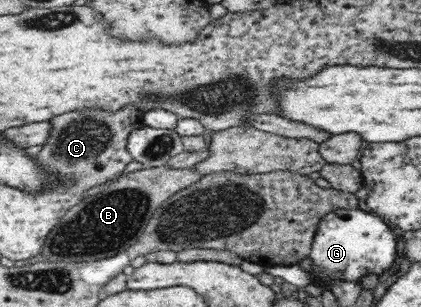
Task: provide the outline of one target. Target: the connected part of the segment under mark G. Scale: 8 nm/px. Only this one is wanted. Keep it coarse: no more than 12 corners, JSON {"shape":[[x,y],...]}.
{"shape":[[360,208],[318,221],[314,281],[360,280],[396,259],[396,235]]}

